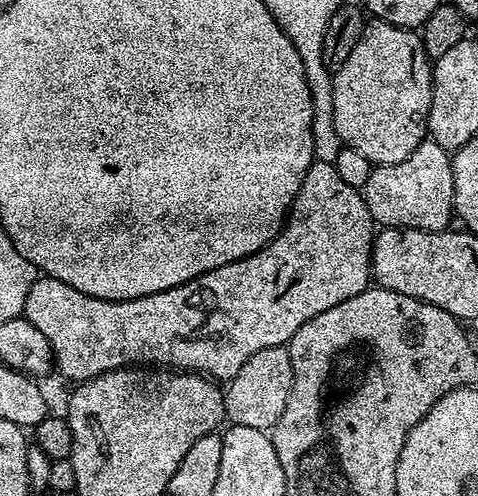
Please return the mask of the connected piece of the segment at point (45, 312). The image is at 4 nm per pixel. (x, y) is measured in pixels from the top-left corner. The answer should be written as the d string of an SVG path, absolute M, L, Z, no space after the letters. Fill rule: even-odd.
M313 162L307 169L307 173L303 177L303 185L299 185L299 193L293 198L293 205L289 208L289 213L285 217L284 224L279 234L274 237L267 246L263 249L259 249L255 253L251 253L247 257L243 257L239 261L231 261L227 265L219 265L219 269L211 269L207 273L203 273L199 277L195 277L191 281L187 281L183 285L179 285L175 289L163 289L163 293L151 293L147 297L139 297L138 299L118 299L116 301L111 299L100 299L99 297L91 297L90 295L84 295L79 293L79 289L71 289L71 285L63 285L63 281L58 279L50 279L48 277L39 277L31 285L31 293L27 293L27 301L25 302L25 309L23 312L24 318L31 321L31 325L35 325L35 329L39 329L39 333L43 333L43 337L47 337L47 341L53 347L53 358L55 360L56 370L61 370L61 375L65 379L73 379L74 384L84 383L87 379L94 379L99 377L103 373L108 371L114 371L120 367L132 367L134 365L160 365L165 369L176 369L178 371L188 371L190 373L196 373L206 376L214 381L228 381L235 377L235 373L239 373L239 369L243 369L243 361L247 361L247 357L251 357L255 353L259 353L259 349L271 349L272 347L284 347L288 344L289 340L293 338L295 333L299 333L299 329L303 325L307 325L307 321L311 321L311 317L319 317L319 313L327 313L327 309L335 309L335 305L339 305L343 301L347 301L347 297L355 297L359 293L363 293L371 285L371 276L373 273L373 236L375 234L375 224L371 213L367 209L365 204L365 196L358 188L347 185L343 181L343 177L339 177L339 173L334 169L332 163L319 163Z

